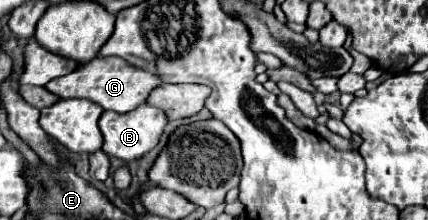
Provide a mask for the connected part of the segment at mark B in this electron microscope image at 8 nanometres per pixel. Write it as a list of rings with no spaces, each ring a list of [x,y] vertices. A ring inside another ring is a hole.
[[[142,104],[138,106],[134,112],[126,112],[126,114],[118,114],[118,112],[104,112],[100,118],[100,130],[104,134],[104,146],[102,150],[108,156],[116,156],[124,162],[132,162],[138,160],[142,156],[146,156],[160,140],[164,128],[168,124],[168,116],[166,112],[162,112],[160,108],[154,108],[150,104]]]

